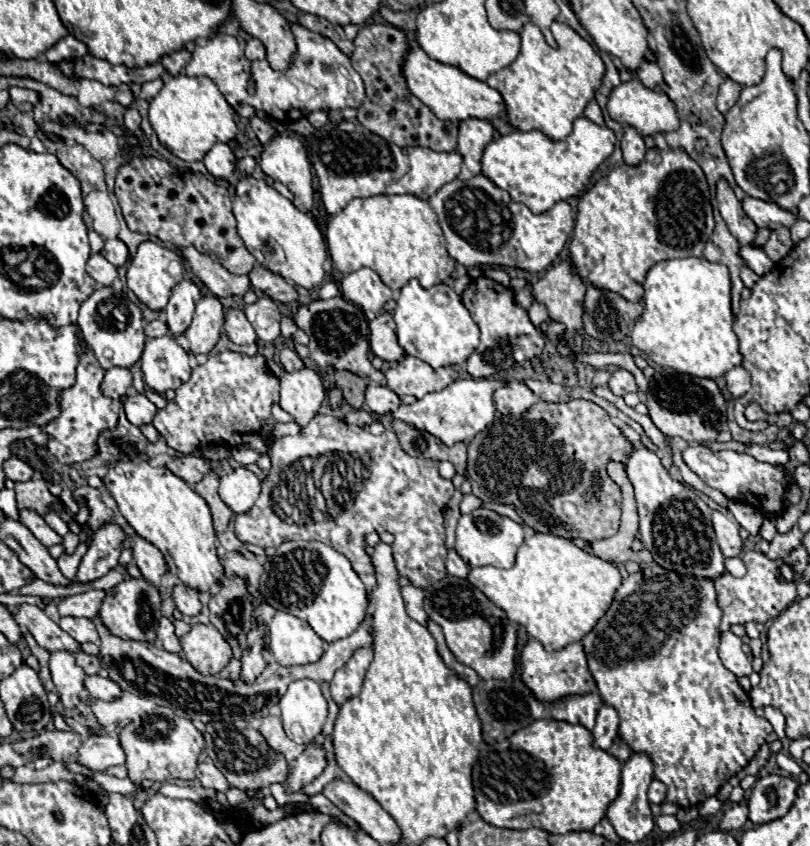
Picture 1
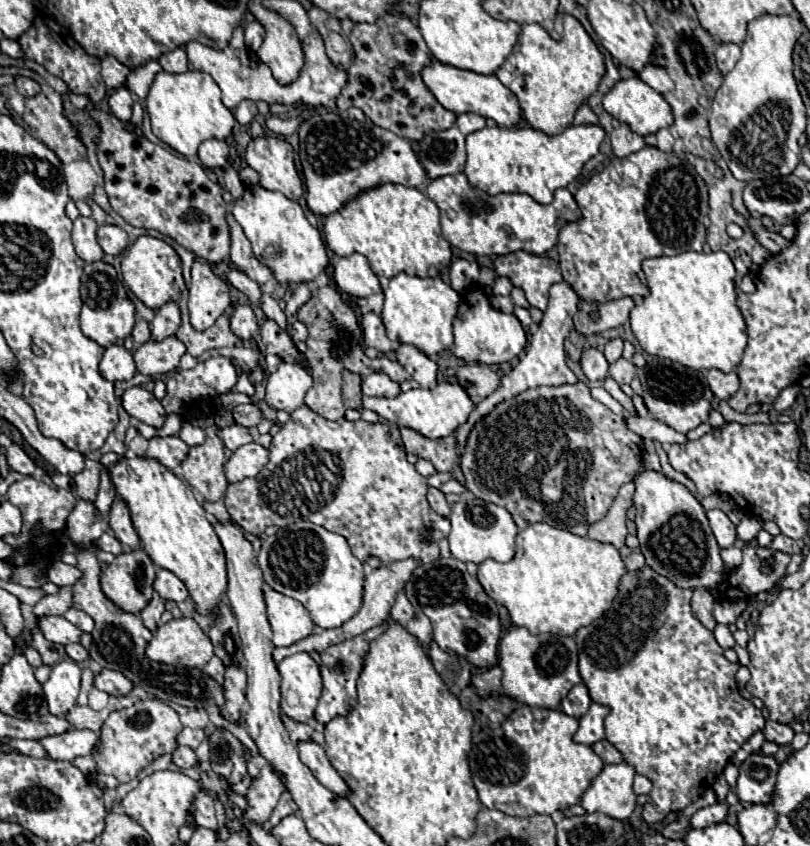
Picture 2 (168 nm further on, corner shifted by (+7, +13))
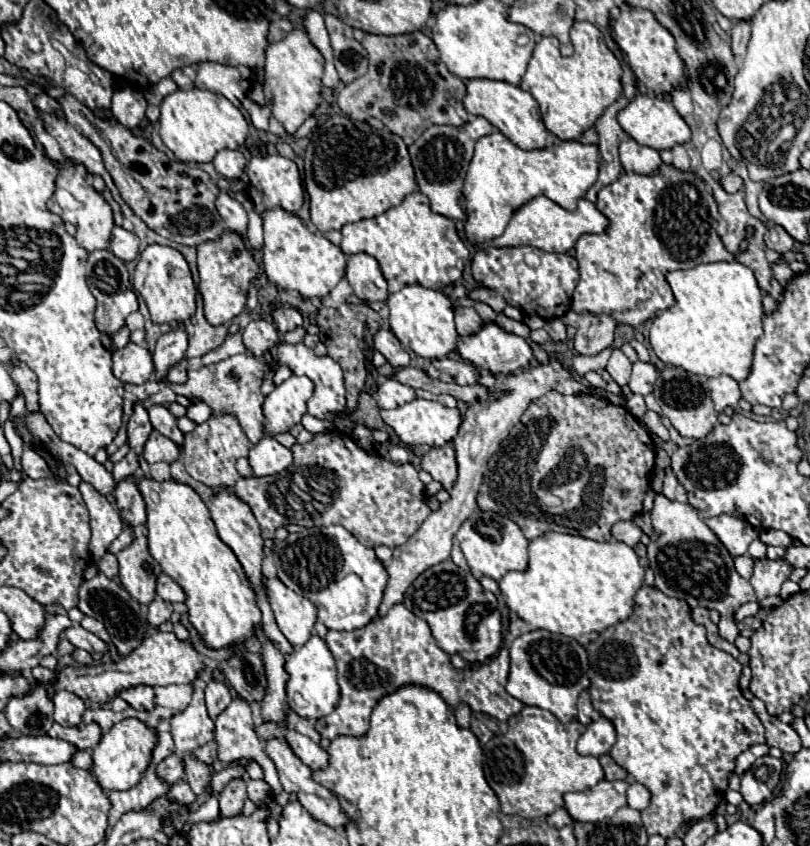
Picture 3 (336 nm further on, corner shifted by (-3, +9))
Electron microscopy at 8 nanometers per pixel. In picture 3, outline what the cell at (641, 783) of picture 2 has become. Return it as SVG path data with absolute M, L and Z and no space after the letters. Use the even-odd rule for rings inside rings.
M629 780L629 788L627 788L627 806L635 808L635 810L643 810L649 806L649 790L645 786L641 786L635 780Z

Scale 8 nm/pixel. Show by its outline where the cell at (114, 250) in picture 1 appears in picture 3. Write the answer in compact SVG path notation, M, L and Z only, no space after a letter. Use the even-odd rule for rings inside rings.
M115 226L109 248L113 250L113 254L117 258L127 262L127 260L133 260L139 254L139 238L133 232L129 232L121 226Z

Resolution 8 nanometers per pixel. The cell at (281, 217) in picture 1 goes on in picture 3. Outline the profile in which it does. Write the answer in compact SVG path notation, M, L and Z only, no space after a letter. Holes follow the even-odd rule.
M283 208L267 210L263 214L265 244L263 244L263 270L279 288L297 290L301 298L325 298L345 276L345 254L339 246L331 244L323 234L313 234L305 228L301 218Z

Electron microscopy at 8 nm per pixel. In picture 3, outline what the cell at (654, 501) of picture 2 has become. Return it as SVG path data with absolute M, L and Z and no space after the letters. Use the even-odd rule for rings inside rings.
M657 494L655 506L651 510L651 522L653 536L651 544L647 546L647 556L649 568L655 574L655 588L669 598L685 600L689 608L703 606L707 610L717 610L721 614L721 620L717 624L719 636L727 642L735 642L739 630L733 614L737 606L755 600L755 594L749 580L737 574L733 556L707 528L707 524L699 520L695 508L685 502L671 502L663 494Z

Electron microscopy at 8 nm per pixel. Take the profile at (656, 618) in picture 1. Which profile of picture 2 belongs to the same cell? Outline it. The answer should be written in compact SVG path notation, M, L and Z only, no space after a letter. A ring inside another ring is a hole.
M645 564L637 572L623 574L623 578L619 582L619 594L613 600L613 606L601 618L593 620L589 626L575 632L575 642L579 646L579 674L585 682L585 686L589 688L589 696L593 702L599 702L599 704L605 704L611 708L609 716L605 718L605 738L623 754L625 762L629 762L637 770L637 774L643 774L653 782L653 790L649 792L653 804L643 806L643 818L649 824L663 820L663 816L667 812L679 812L685 806L689 806L691 802L695 802L705 790L709 790L713 786L715 778L719 774L723 774L723 768L729 764L731 756L745 744L745 740L755 730L761 730L765 726L765 718L763 718L761 710L751 700L745 700L737 690L735 674L737 674L739 666L731 664L723 656L723 648L715 642L713 632L709 628L701 626L699 618L693 614L691 598L693 598L693 590L681 590L679 586L675 586L675 582L669 582L669 578L657 574L655 570L649 570L649 566Z

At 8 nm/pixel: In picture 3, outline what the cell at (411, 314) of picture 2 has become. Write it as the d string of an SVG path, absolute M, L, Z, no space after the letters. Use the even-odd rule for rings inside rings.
M419 284L405 286L399 292L389 296L387 306L391 310L389 314L391 332L397 336L397 340L403 344L405 350L411 350L417 356L429 358L429 360L443 358L455 350L457 332L453 322L453 304L445 294L423 288Z

